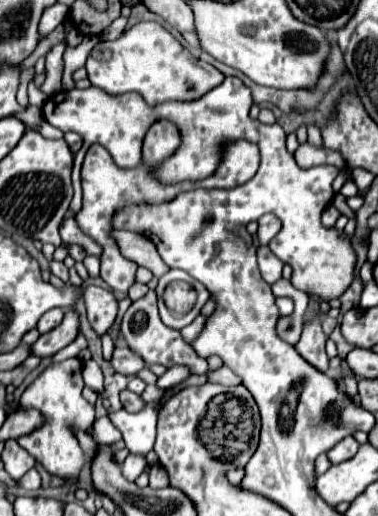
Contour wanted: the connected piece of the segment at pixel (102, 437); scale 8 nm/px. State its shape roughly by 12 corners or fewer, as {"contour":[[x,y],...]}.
{"contour":[[100,417],[92,425],[98,443],[114,445],[122,433]]}

